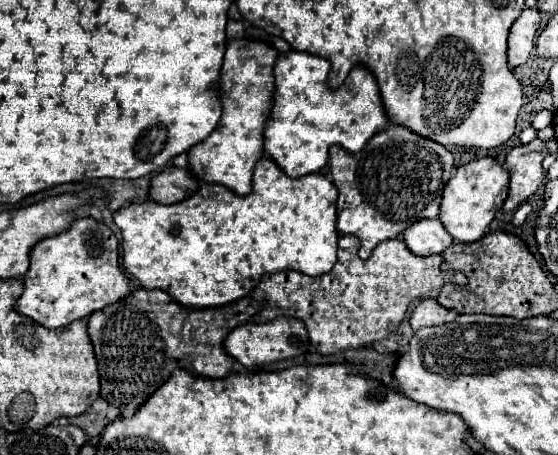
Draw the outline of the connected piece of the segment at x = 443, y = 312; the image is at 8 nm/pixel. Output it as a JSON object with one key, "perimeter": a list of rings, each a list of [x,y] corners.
{"perimeter":[[[421,300],[413,314],[411,314],[411,328],[417,332],[419,328],[425,326],[441,326],[441,324],[449,324],[449,320],[453,322],[457,318],[455,310],[443,308],[437,300]]]}

